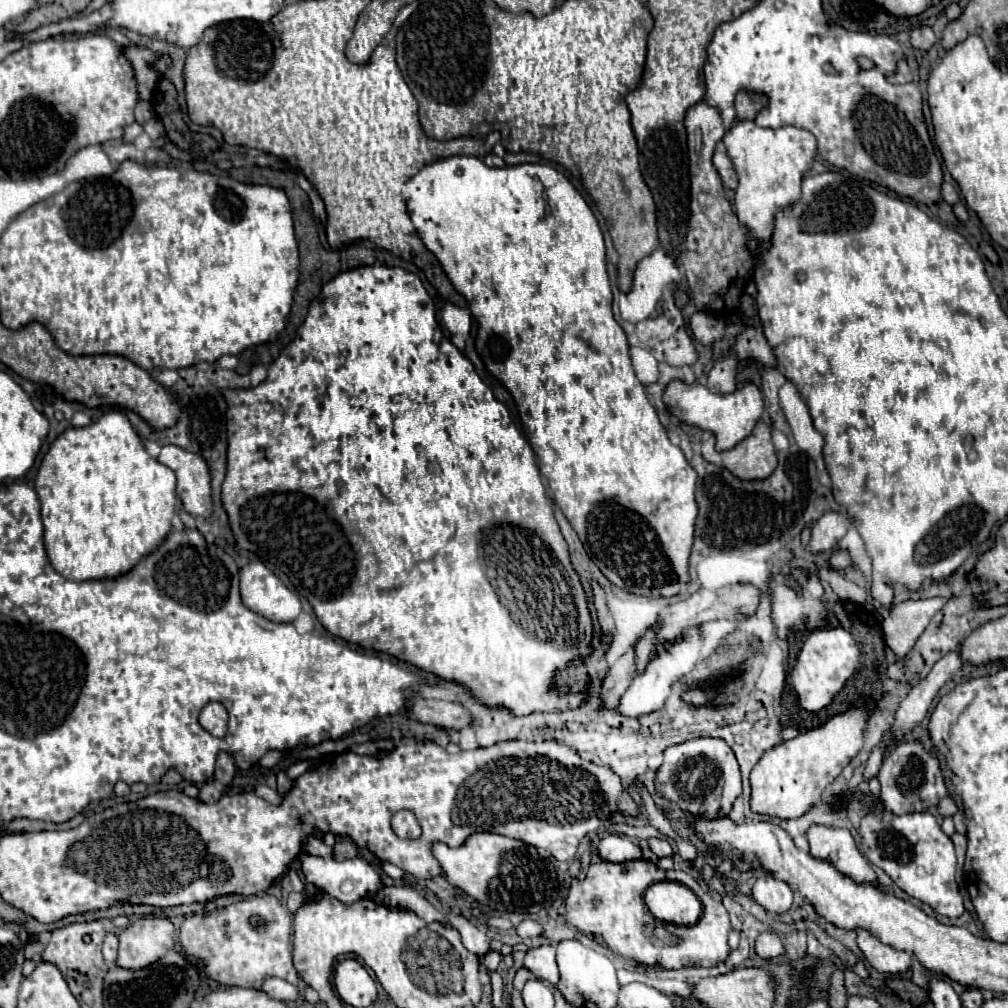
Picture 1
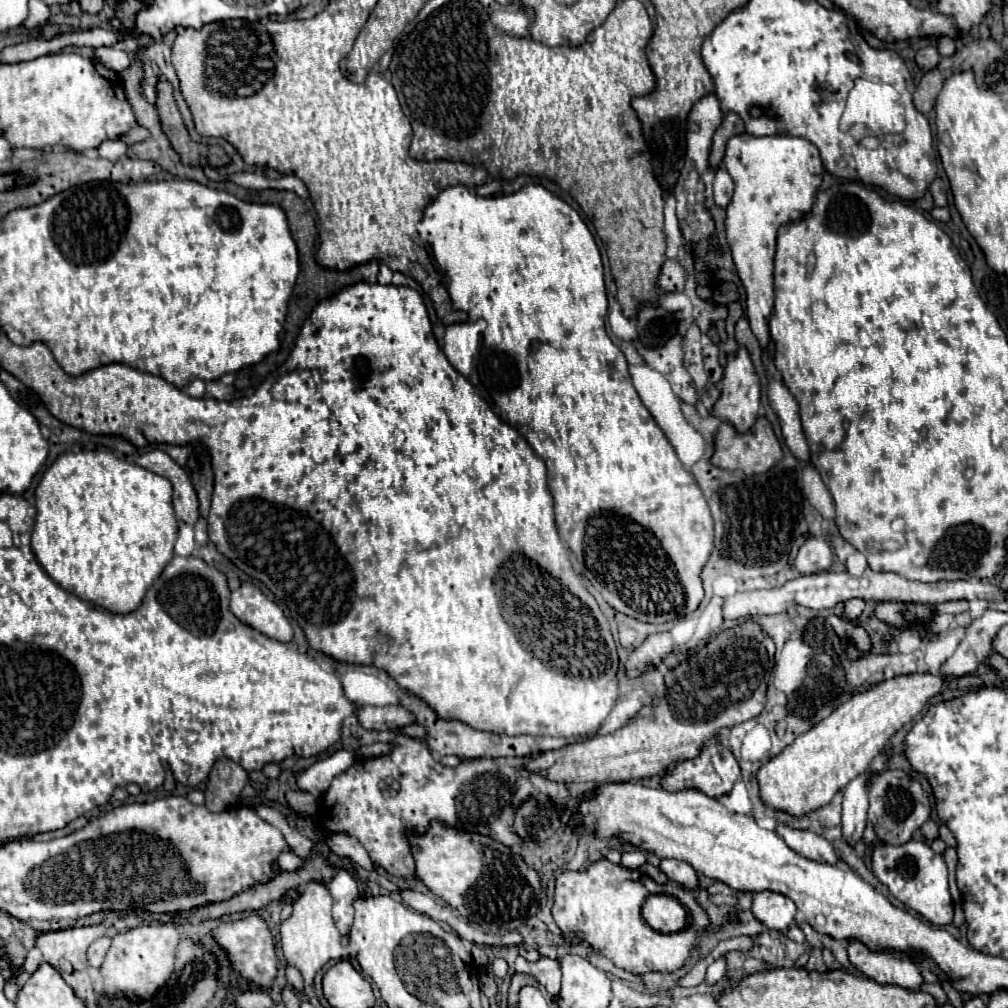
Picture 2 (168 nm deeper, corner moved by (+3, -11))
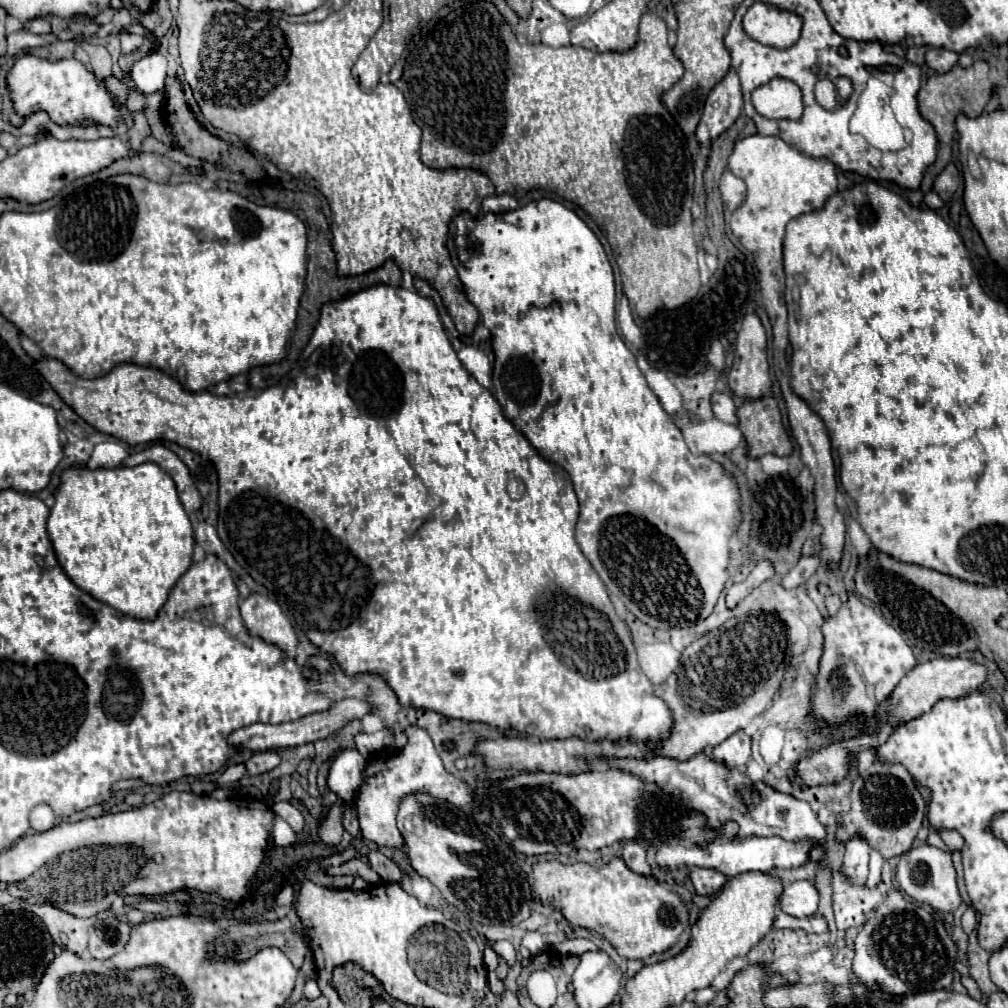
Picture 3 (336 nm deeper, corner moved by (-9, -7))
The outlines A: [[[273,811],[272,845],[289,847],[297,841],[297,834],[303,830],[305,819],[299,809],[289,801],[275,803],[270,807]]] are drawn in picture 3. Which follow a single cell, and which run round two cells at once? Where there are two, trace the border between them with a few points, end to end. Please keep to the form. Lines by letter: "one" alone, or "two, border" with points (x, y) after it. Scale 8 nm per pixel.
A: two, border (273, 814), (278, 814), (296, 834)

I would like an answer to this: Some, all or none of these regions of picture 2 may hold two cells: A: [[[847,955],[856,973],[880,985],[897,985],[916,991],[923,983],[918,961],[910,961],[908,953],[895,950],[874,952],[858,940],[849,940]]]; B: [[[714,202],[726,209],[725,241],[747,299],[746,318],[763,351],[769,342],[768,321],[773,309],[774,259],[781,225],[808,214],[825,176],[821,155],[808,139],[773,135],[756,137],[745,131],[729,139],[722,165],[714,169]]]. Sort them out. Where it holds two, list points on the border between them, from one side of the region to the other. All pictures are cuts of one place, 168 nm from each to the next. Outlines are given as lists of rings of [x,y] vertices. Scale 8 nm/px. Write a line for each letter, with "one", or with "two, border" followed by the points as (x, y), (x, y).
A: one
B: two, border (721, 165), (725, 168), (733, 183), (731, 198), (724, 207)

